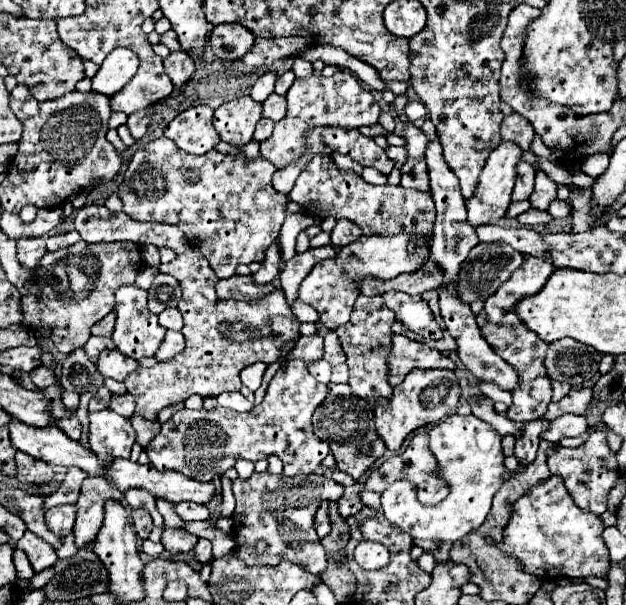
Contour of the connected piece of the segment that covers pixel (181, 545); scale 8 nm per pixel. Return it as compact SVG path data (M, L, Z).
M164 529L162 545L172 555L176 555L176 553L188 553L190 547L194 547L196 543L198 543L198 537L192 535L192 533L188 533L186 529Z

